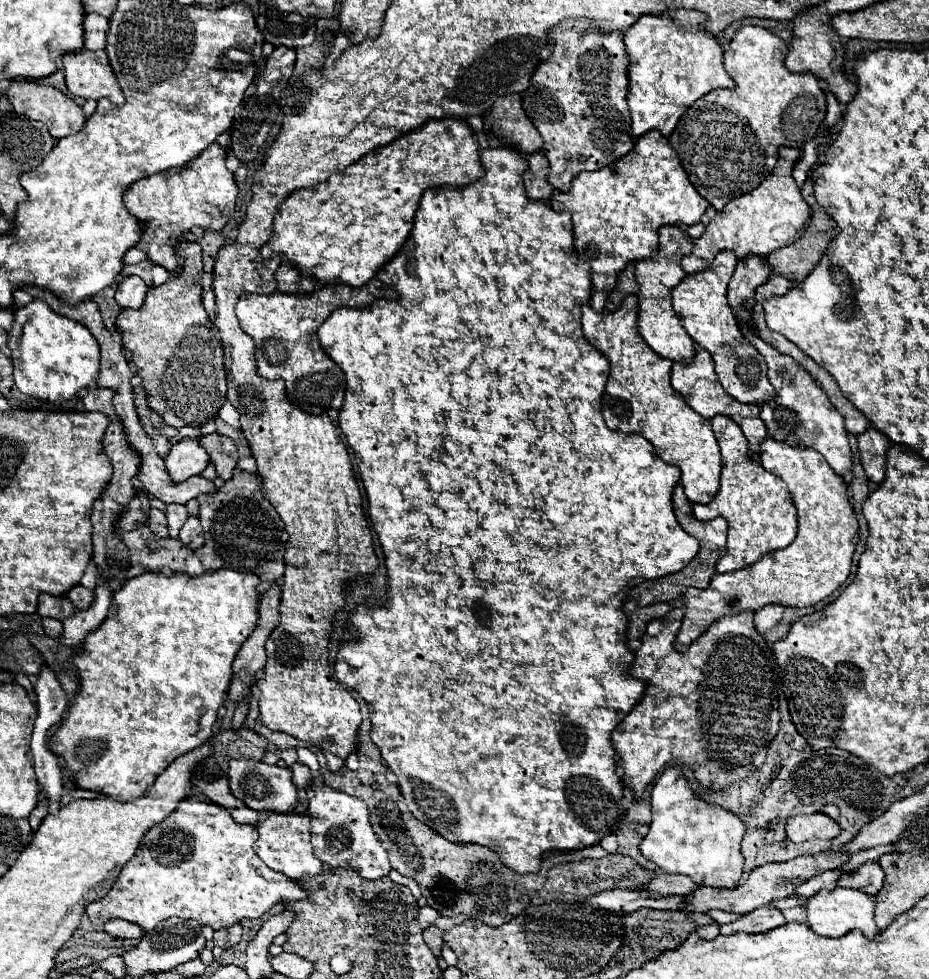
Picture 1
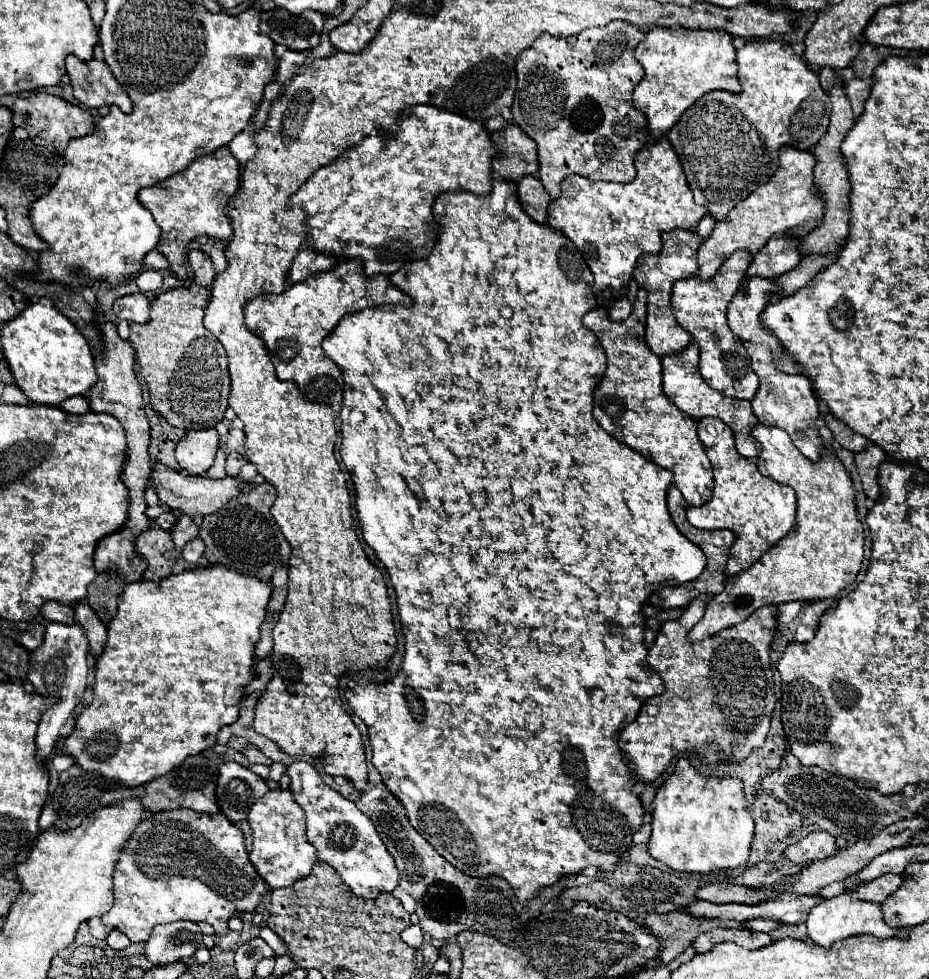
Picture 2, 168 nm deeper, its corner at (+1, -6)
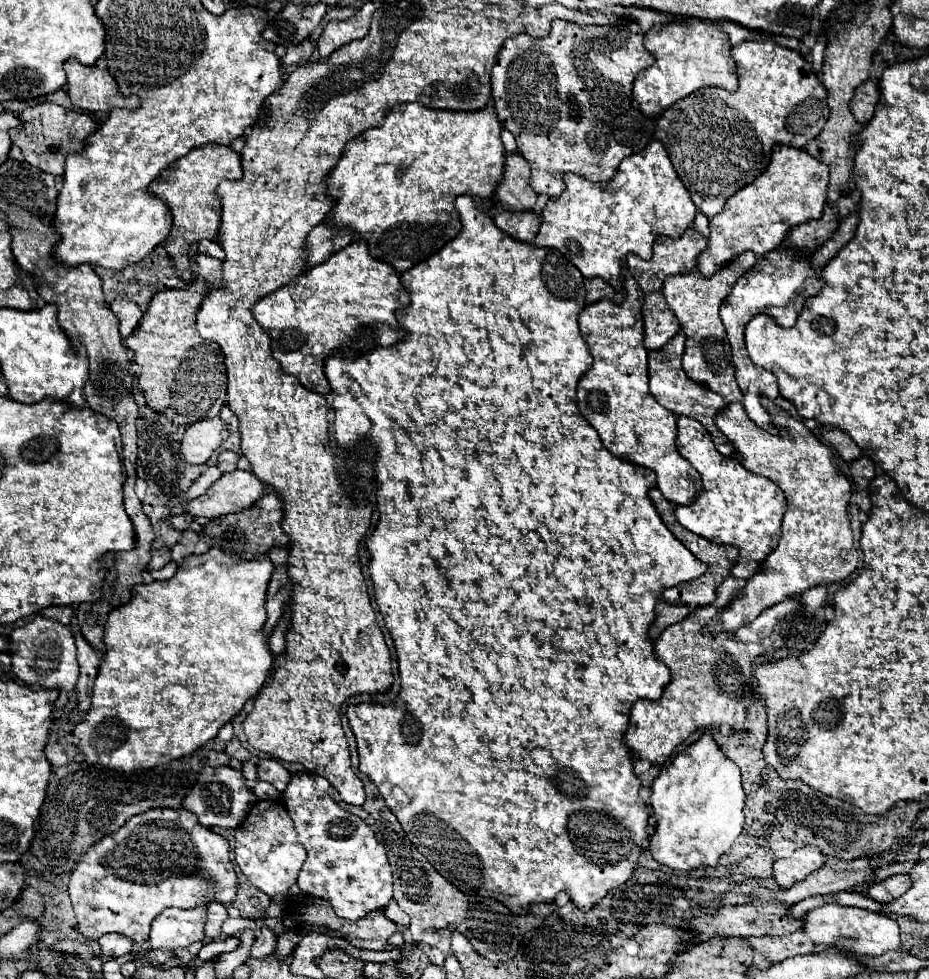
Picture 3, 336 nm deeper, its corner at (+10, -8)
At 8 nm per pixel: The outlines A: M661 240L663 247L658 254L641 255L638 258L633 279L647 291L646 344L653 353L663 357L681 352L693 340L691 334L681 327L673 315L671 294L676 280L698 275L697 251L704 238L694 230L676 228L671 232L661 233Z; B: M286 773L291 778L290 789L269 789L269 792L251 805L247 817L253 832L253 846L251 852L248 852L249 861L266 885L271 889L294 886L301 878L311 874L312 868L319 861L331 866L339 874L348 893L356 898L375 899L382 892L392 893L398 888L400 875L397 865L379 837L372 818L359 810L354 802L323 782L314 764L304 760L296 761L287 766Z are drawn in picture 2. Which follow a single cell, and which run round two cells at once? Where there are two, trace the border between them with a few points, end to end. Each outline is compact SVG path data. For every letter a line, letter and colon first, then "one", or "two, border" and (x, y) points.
A: one
B: two, border (290, 788), (294, 801), (304, 813), (305, 837), (314, 848), (318, 860)

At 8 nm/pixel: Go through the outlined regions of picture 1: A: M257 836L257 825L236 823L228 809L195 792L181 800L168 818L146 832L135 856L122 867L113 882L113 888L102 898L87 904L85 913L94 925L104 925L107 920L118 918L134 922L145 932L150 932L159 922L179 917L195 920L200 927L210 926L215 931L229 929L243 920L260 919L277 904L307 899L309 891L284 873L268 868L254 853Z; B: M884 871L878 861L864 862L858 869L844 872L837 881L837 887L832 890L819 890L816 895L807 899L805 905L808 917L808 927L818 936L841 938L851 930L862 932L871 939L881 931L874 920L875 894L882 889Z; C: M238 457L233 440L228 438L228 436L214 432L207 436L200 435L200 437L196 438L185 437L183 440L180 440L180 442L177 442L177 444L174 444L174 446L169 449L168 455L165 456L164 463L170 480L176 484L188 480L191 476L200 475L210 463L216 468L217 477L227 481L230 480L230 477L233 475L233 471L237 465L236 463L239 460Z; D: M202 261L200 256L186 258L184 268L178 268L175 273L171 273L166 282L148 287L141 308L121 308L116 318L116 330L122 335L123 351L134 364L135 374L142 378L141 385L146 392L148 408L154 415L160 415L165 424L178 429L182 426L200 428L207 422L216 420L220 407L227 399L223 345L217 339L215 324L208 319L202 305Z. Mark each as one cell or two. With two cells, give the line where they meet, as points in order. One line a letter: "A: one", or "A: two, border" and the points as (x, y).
A: one
B: two, border (837, 887), (860, 889), (873, 898)
C: two, border (199, 437), (199, 443), (209, 455), (211, 462)
D: one

